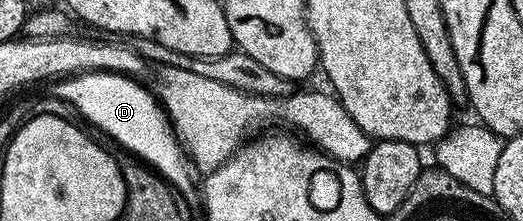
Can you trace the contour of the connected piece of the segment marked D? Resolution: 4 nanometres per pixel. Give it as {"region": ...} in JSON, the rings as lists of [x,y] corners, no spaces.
{"region":[[[81,74],[57,81],[54,94],[55,97],[64,99],[69,107],[76,109],[77,106],[82,117],[89,118],[114,141],[121,142],[125,151],[151,166],[155,173],[167,179],[181,195],[184,193],[186,197],[192,198],[196,194],[197,197],[198,178],[196,182],[192,175],[193,163],[172,131],[164,107],[136,82],[139,81],[123,74]]]}

